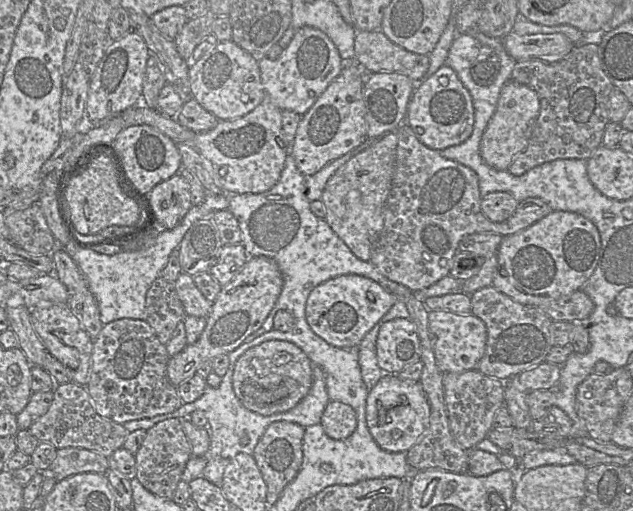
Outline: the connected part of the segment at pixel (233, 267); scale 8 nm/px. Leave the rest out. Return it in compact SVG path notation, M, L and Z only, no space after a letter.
M243 244L224 245L209 273L221 286L225 286L237 276L248 259L249 255Z

